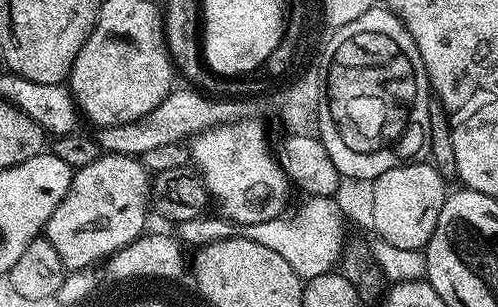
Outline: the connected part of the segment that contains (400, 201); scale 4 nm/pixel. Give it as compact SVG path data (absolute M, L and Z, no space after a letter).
M410 162L400 164L398 168L379 174L373 181L375 190L375 226L372 231L381 235L384 243L404 250L424 249L431 234L435 230L435 222L439 222L439 210L443 210L443 202L447 195L447 180L429 162Z

